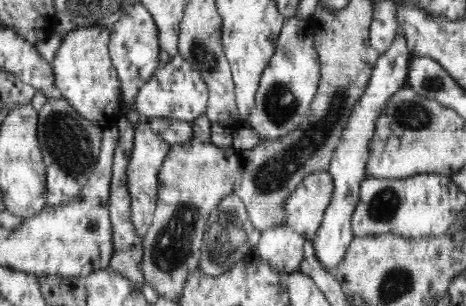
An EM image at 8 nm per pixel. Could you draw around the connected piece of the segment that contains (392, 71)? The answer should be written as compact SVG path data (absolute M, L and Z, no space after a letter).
M400 32L397 34L392 46L385 53L382 53L378 60L374 64L374 70L372 70L372 79L370 80L369 86L367 87L364 95L360 96L360 100L356 102L348 122L346 122L345 129L342 132L342 140L338 142L336 150L333 152L332 160L329 164L329 169L327 170L331 177L333 178L333 193L330 204L326 207L324 213L324 220L322 220L322 225L318 228L317 233L314 238L310 240L308 245L313 242L314 252L318 262L328 271L334 273L335 267L340 264L340 261L344 258L345 252L353 239L353 229L351 226L351 220L353 212L355 211L356 205L359 199L359 186L362 180L366 177L367 171L367 160L369 157L369 142L373 137L373 132L375 129L375 122L378 115L384 110L386 101L394 94L398 94L398 90L402 90L407 84L408 78L408 67L409 60L412 54L409 52L409 47L406 46L405 36Z

